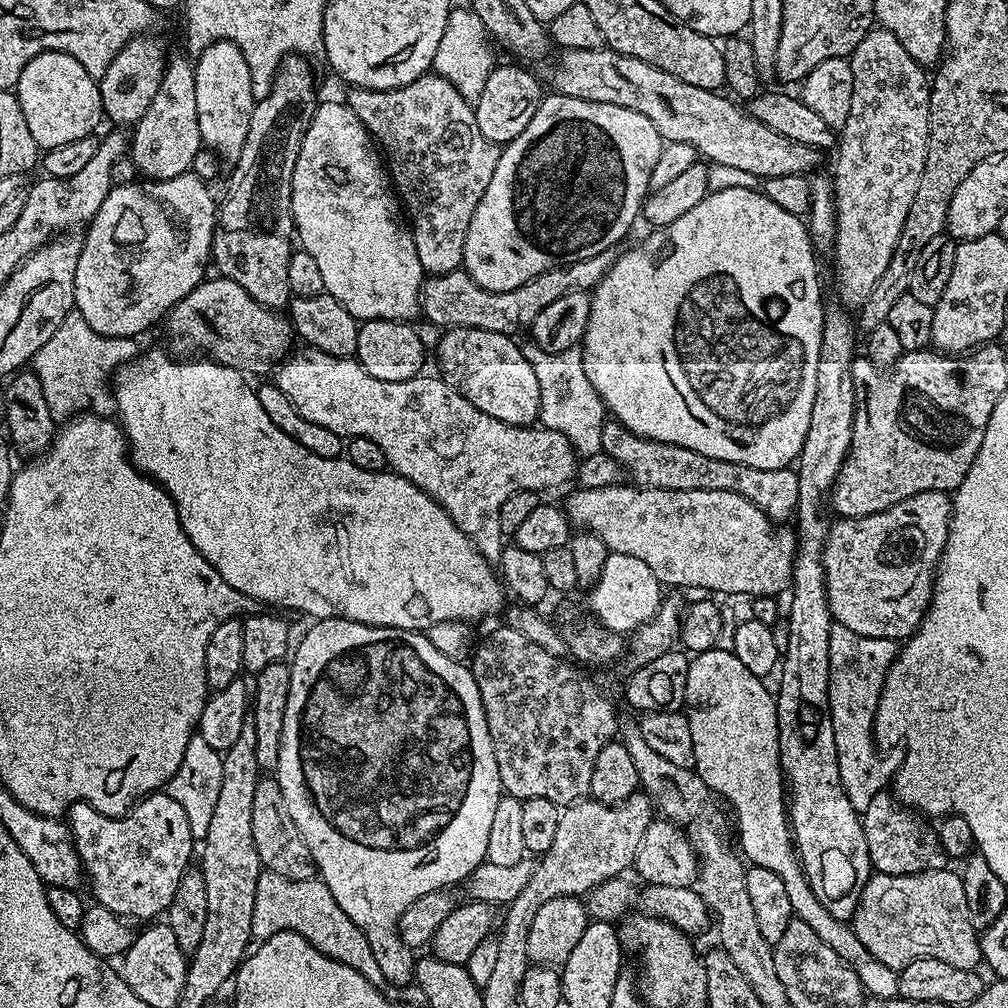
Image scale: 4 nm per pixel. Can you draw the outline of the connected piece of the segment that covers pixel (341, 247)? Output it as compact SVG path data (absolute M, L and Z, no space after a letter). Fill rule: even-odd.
M332 100L329 104L320 102L316 105L316 113L302 138L298 162L294 166L292 222L298 226L298 240L304 243L301 244L303 251L309 252L318 262L324 292L342 302L342 306L346 306L357 321L412 322L415 316L421 315L420 290L424 286L426 273L422 262L418 262L411 227L402 215L402 204L397 193L390 187L390 173L382 163L377 145L366 126L362 126L358 114L354 114L347 103L340 101L339 104ZM304 196L320 196L316 200L316 212L308 212L305 216Z

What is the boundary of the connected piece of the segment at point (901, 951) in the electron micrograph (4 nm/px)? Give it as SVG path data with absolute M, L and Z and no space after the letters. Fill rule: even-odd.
M943 868L909 876L876 872L868 879L850 925L874 958L895 970L926 958L950 962L950 966L959 968L981 967L978 929L972 925L960 872L952 871Z

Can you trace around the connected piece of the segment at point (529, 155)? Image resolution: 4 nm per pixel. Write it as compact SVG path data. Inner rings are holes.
M559 94L545 95L538 110L534 110L534 118L530 118L530 126L526 126L518 138L503 145L498 166L494 166L494 178L490 178L490 186L486 186L466 230L463 271L468 272L478 286L491 292L505 292L530 282L530 278L538 278L538 274L546 274L546 270L561 268L563 264L573 264L582 258L594 258L594 254L602 254L602 250L607 248L615 249L616 243L631 230L632 223L641 215L642 201L650 191L650 174L654 170L654 162L658 162L661 147L662 141L658 130L654 130L654 122L638 114L638 110L626 110L626 106L610 106L606 102L586 102L582 98Z

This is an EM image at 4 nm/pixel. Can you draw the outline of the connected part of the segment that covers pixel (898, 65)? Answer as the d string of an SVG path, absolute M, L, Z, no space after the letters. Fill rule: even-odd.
M879 26L873 27L862 42L858 42L850 63L854 74L854 98L850 98L850 118L846 118L838 132L836 173L830 176L832 195L836 197L836 237L832 240L830 255L836 263L836 292L844 299L843 307L856 310L866 302L870 290L878 286L878 278L886 274L906 214L910 214L914 194L918 194L918 182L922 182L928 149L930 76L924 73L927 71L917 60L906 54L906 46L902 46L890 30Z

